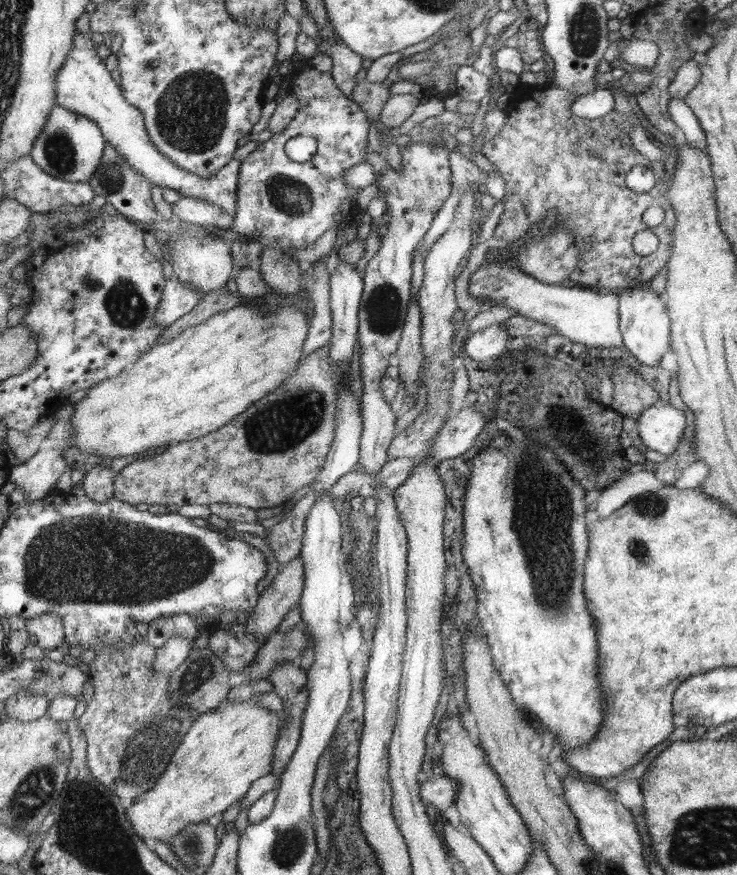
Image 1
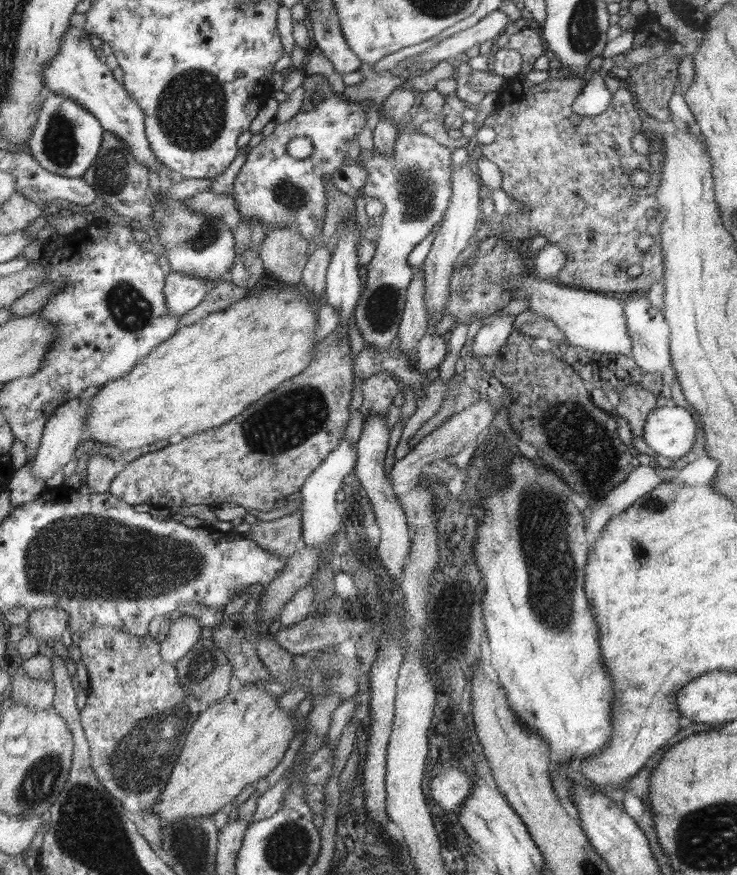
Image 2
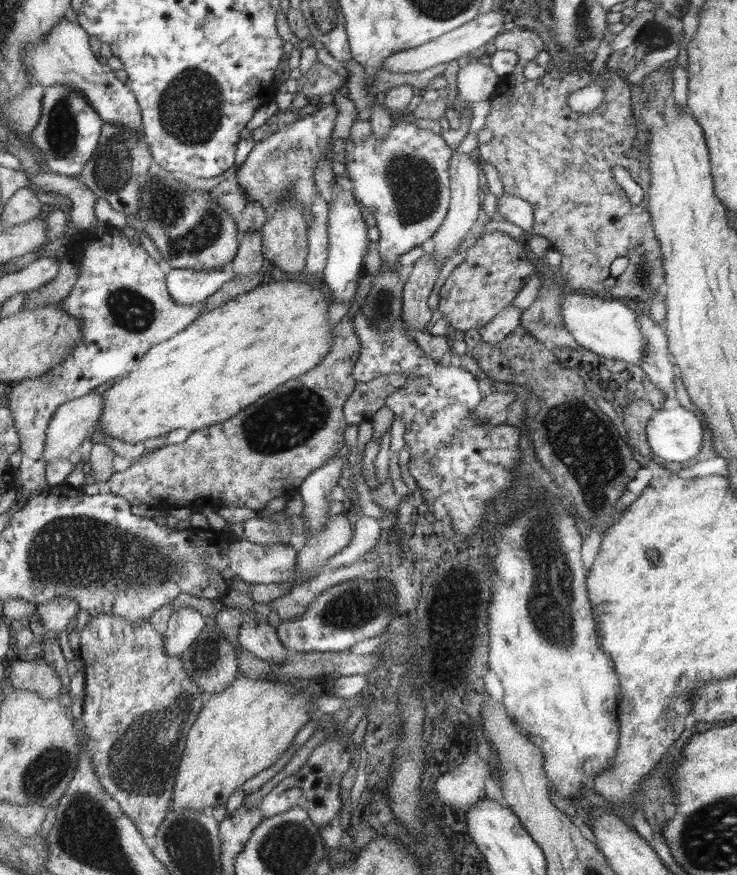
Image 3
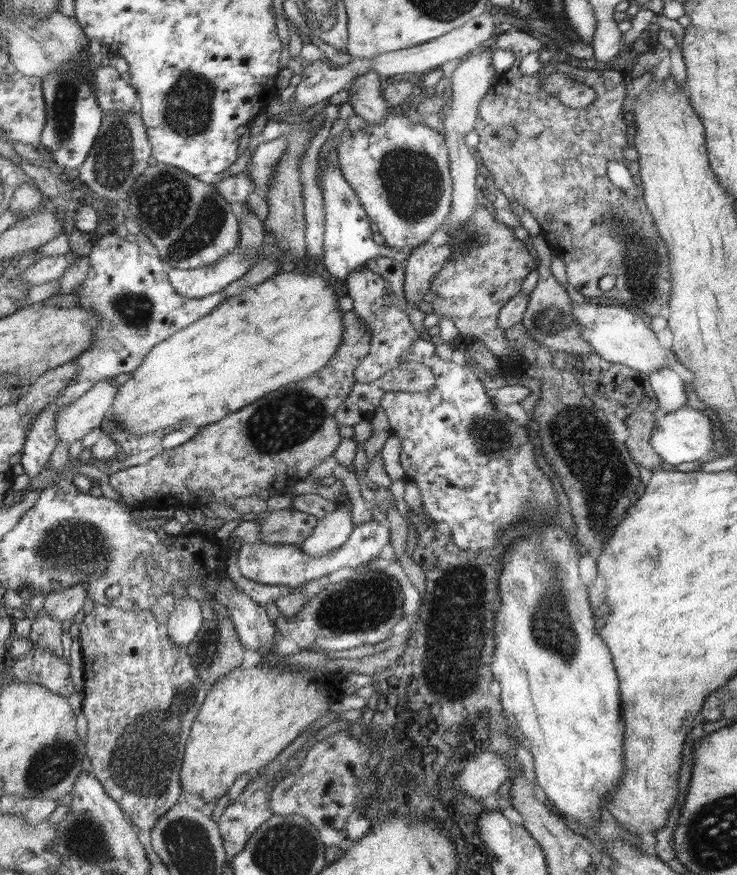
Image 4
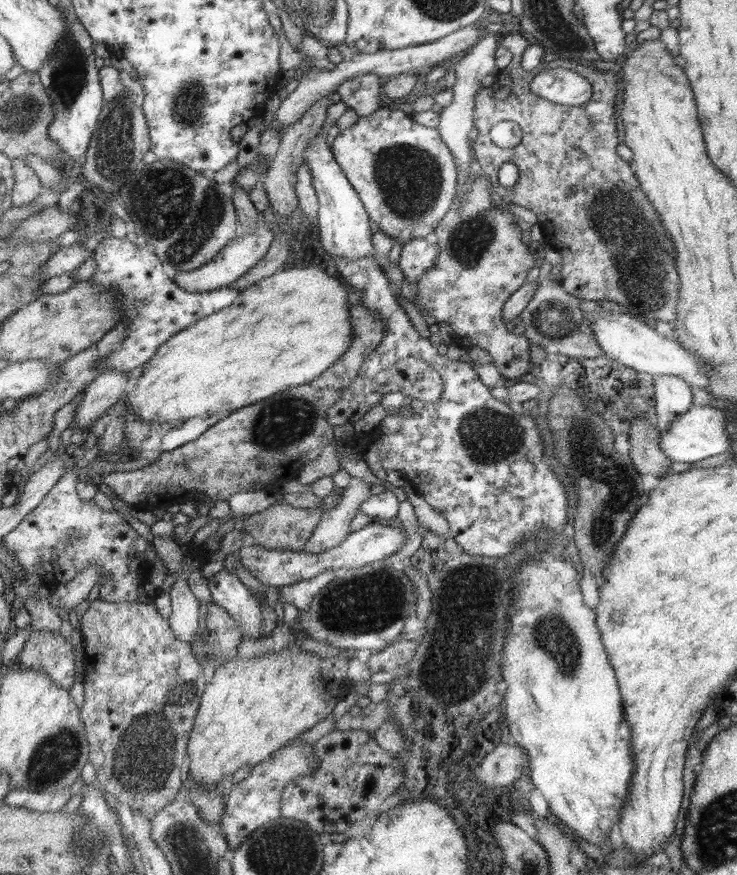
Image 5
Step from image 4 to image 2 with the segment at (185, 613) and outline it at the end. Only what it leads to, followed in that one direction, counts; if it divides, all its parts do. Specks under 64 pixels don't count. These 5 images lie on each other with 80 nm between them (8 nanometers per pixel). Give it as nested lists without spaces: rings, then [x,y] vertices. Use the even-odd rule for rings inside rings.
[[[185,614],[172,620],[170,631],[163,642],[160,642],[164,663],[176,665],[177,661],[184,658],[198,642],[203,628],[196,617]]]

